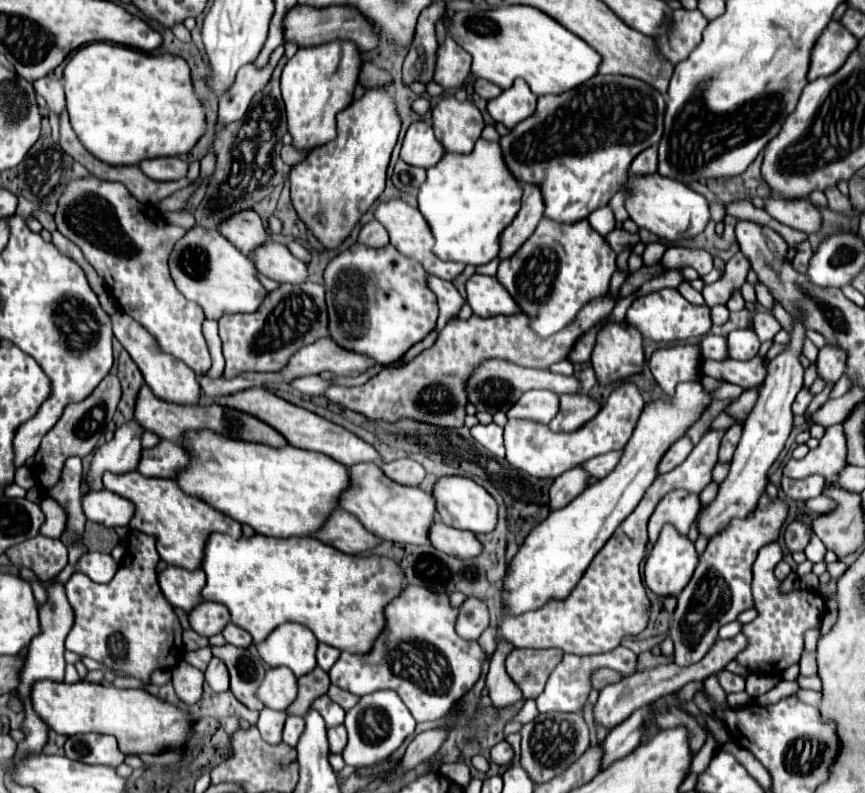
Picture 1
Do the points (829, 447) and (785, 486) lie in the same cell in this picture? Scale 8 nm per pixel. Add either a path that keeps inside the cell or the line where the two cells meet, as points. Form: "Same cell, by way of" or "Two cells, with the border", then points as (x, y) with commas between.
Two cells, with the border (784, 476), (787, 476), (788, 478), (794, 480), (803, 480), (804, 478), (809, 478), (813, 475), (820, 475), (823, 476), (825, 480), (824, 488)

